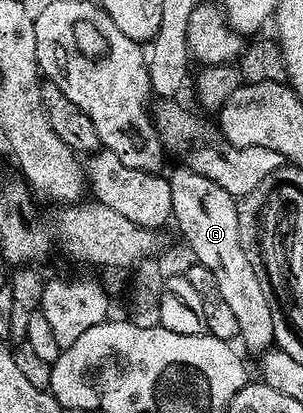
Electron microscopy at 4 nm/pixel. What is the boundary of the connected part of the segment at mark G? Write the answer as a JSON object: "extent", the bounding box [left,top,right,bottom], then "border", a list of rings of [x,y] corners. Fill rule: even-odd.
{"extent":[168,168,275,351],"border":[[[177,168],[174,174],[168,175],[168,180],[171,184],[172,221],[177,222],[190,252],[197,257],[194,259],[207,267],[211,276],[215,276],[215,284],[219,284],[219,293],[230,306],[235,320],[239,320],[240,341],[245,341],[245,346],[249,350],[268,351],[275,342],[275,310],[274,307],[269,307],[271,294],[265,291],[266,283],[262,275],[257,274],[255,268],[251,268],[251,262],[242,251],[236,216],[238,199],[223,192],[223,188],[215,184],[215,180],[199,176],[199,172]]]}

